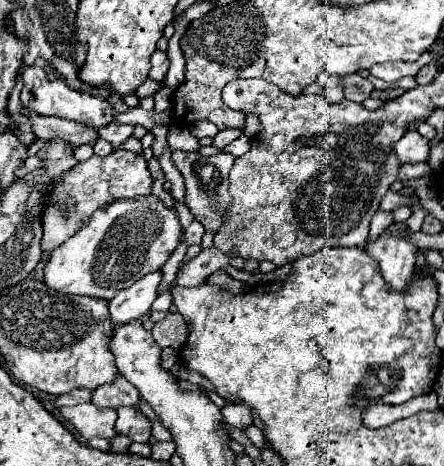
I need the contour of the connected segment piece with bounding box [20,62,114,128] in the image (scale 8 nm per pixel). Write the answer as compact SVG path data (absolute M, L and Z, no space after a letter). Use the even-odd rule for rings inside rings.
M36 62L34 66L26 66L22 70L24 88L22 88L20 100L28 110L34 110L40 116L60 116L66 120L76 120L76 122L82 122L82 124L88 124L94 128L102 128L112 122L114 108L106 98L74 90L74 88L66 86L66 80L62 76L58 76L56 80L50 80L46 74L46 68L48 68L46 62Z

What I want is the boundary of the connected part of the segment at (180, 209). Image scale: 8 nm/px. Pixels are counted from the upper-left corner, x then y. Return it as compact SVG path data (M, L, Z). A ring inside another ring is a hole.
M175 200L175 209L177 211L181 226L182 226L182 233L184 234L184 229L186 229L194 220L194 216L190 212L189 208L185 206L184 203L178 202Z

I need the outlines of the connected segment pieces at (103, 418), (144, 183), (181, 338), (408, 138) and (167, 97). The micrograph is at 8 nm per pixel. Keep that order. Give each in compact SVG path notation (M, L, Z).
M86 402L76 406L62 406L60 414L80 432L84 440L90 440L94 436L110 440L112 436L116 436L116 410L112 408L98 408L92 402Z
M114 150L108 156L94 154L92 158L78 162L74 168L70 168L50 184L46 206L42 212L42 252L48 254L62 242L66 242L70 236L74 236L82 226L88 224L92 212L96 212L98 208L122 198L148 196L152 192L152 182L152 174L148 172L142 154L134 154L128 150Z
M166 314L166 318L162 318L160 322L154 324L152 328L152 336L156 340L158 346L166 348L180 348L184 346L186 338L188 338L188 326L186 320L182 318L182 314Z
M408 130L394 146L394 152L400 160L400 164L408 162L426 162L428 160L428 140L422 138L416 130Z
M166 86L162 88L162 90L158 90L156 94L154 94L154 100L156 100L156 110L158 112L164 112L166 108L170 108L170 104L172 104L172 94L170 94L172 90L168 90Z

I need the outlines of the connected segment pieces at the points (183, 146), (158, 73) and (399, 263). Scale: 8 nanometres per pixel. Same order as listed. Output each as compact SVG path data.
M170 126L168 132L168 144L172 150L180 148L180 150L200 150L200 140L196 136L190 134L188 128L178 128L178 126Z
M156 50L154 54L152 54L152 70L150 70L150 78L154 78L154 80L158 80L158 82L162 82L164 80L164 76L166 76L166 72L168 72L168 66L170 66L170 60L168 60L168 54L166 52L162 52L162 50Z
M414 194L412 216L402 224L390 224L376 242L366 246L368 256L372 256L378 262L382 278L396 292L406 292L416 278L416 248L410 242L406 242L400 236L400 232L418 232L426 214L428 212L422 208L420 198Z

